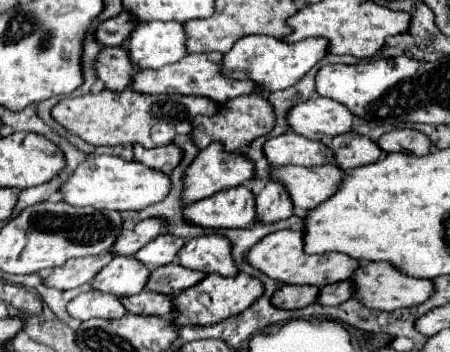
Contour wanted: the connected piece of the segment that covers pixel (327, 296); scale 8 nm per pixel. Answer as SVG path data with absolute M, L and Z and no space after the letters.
M339 281L339 283L325 285L325 287L319 291L317 303L319 303L319 305L341 305L341 303L345 303L349 297L353 297L351 281Z

